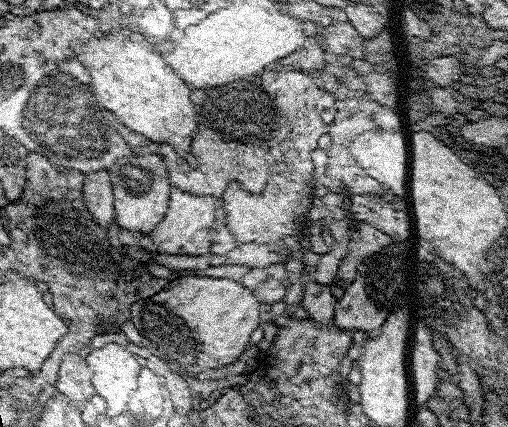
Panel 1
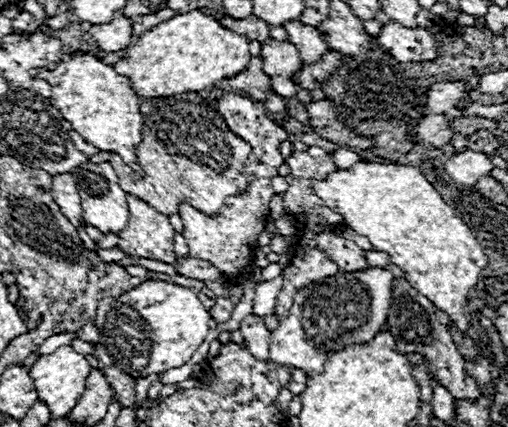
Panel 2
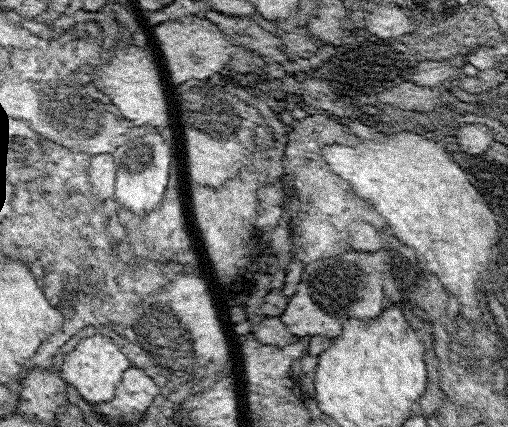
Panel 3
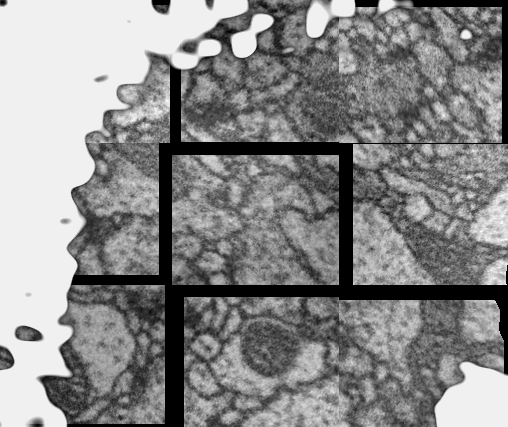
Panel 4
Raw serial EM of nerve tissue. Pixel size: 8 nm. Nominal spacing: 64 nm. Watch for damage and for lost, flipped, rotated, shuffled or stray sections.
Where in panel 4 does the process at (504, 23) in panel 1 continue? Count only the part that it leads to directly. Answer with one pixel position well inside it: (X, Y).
(434, 62)

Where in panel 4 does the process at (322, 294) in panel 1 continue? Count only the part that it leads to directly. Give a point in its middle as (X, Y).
(198, 377)

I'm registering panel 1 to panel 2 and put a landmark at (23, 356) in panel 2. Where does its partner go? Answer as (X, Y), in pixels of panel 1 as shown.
(75, 353)

